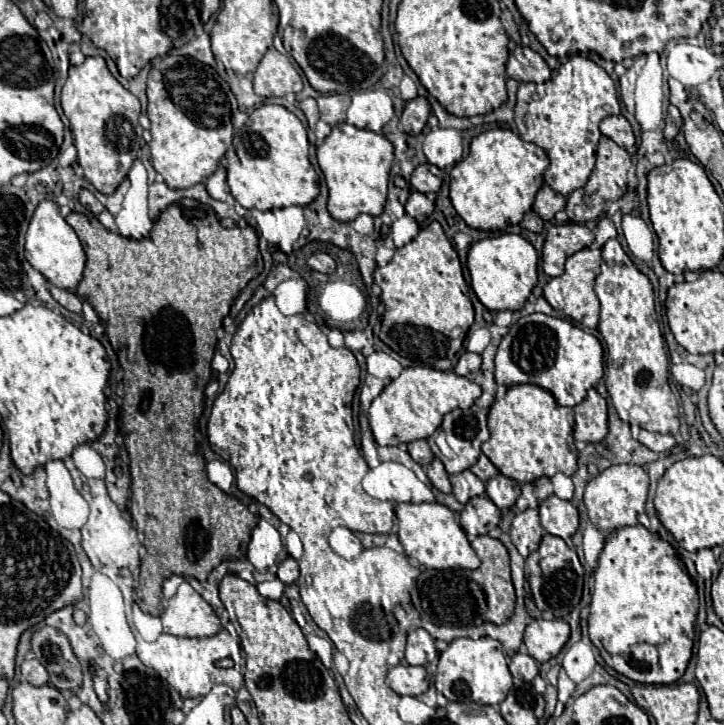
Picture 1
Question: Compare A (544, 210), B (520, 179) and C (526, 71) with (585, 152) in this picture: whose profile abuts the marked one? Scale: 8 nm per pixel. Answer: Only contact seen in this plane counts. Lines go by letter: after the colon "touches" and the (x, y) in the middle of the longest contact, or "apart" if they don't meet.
A: touches (554, 190)
B: touches (536, 146)
C: touches (538, 83)

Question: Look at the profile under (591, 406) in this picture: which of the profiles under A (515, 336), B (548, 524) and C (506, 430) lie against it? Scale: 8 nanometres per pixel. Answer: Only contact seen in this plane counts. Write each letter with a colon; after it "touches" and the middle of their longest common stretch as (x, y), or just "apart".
A: touches (583, 398)
B: apart
C: touches (574, 424)

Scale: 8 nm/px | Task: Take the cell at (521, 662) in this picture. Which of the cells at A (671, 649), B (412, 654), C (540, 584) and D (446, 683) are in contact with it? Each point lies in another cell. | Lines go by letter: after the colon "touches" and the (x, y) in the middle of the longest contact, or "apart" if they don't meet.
A: apart
B: apart
C: apart
D: touches (510, 671)

